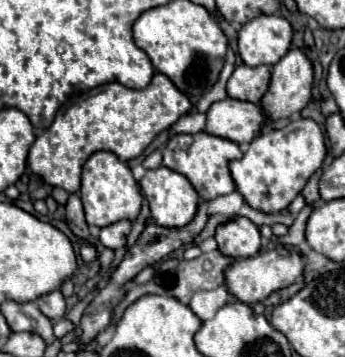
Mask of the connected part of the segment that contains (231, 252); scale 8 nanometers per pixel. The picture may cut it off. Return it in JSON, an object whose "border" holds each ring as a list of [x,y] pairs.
{"border":[[[244,217],[230,219],[216,229],[218,251],[232,259],[254,257],[260,251],[260,231],[258,227]]]}

